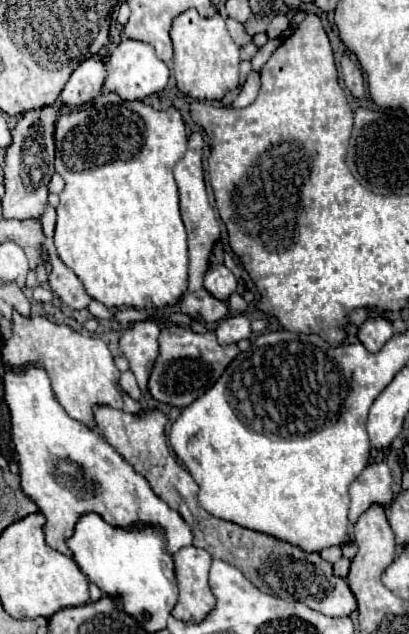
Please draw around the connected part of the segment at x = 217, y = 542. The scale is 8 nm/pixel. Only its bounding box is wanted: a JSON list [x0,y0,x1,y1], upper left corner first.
[94,406,358,618]

